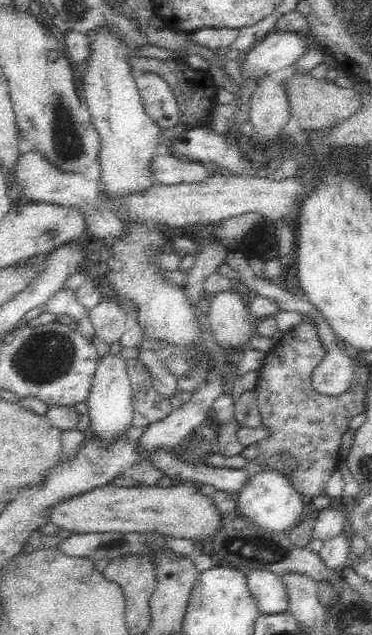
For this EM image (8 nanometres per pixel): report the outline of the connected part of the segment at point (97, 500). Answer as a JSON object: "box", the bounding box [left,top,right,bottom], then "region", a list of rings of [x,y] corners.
{"box":[49,482,223,542],"region":[[[184,482],[173,487],[160,488],[156,485],[123,488],[107,484],[103,487],[93,488],[90,492],[72,496],[64,501],[55,504],[49,512],[51,523],[74,533],[86,532],[148,532],[168,535],[175,538],[187,538],[193,542],[212,538],[212,536],[223,528],[223,515],[217,511],[213,504],[212,497],[201,494],[201,490]]]}

